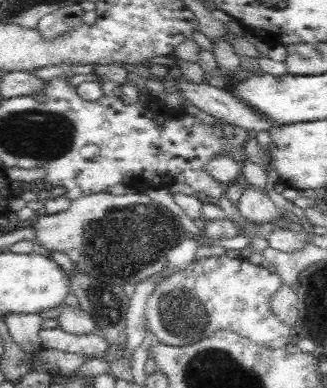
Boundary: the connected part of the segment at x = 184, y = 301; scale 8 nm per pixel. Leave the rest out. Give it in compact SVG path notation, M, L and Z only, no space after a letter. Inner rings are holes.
M226 255L194 260L194 262L191 263L191 265L188 265L183 271L171 274L167 279L161 281L156 289L150 294L147 305L145 305L144 308L146 329L149 329L149 331L155 335L157 341L173 347L191 345L191 343L197 343L197 341L203 338L211 337L215 331L229 330L234 331L236 334L242 335L243 337L250 339L253 343L259 344L267 349L279 349L279 347L283 347L283 345L293 342L297 334L296 329L292 329L288 325L285 325L270 309L270 298L279 291L281 283L282 279L279 277L279 274L269 273L268 266L265 266L264 264L253 264L249 263L248 260L239 261L239 259L229 259Z

